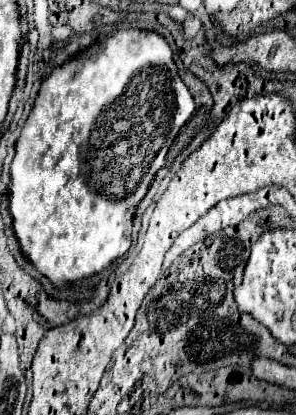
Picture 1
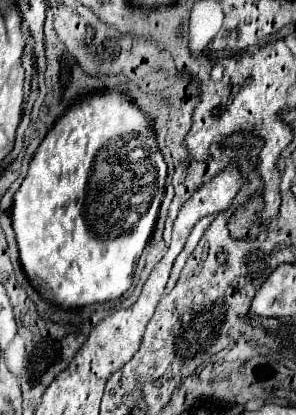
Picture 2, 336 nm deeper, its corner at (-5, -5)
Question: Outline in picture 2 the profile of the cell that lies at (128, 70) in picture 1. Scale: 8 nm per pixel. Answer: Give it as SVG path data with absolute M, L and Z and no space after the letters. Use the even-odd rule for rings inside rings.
M116 90L96 92L96 94L88 96L86 100L78 102L76 106L72 106L64 116L60 116L56 120L56 124L50 128L50 132L46 134L46 138L42 140L42 144L38 146L34 158L32 158L28 176L24 178L18 192L14 194L12 216L10 216L14 234L16 234L16 242L18 242L18 250L20 250L20 262L22 262L24 274L28 276L32 286L38 290L38 294L46 302L56 304L64 310L84 308L84 306L90 306L90 304L116 300L118 296L122 296L132 286L132 276L134 276L136 262L138 262L142 250L146 248L146 244L148 244L148 240L154 232L154 224L156 224L156 218L158 218L158 208L160 208L160 202L162 202L162 196L164 196L164 180L166 180L166 162L164 162L162 152L156 144L152 120L148 118L146 112L142 112L136 106L136 102L126 98L122 92L116 92Z

